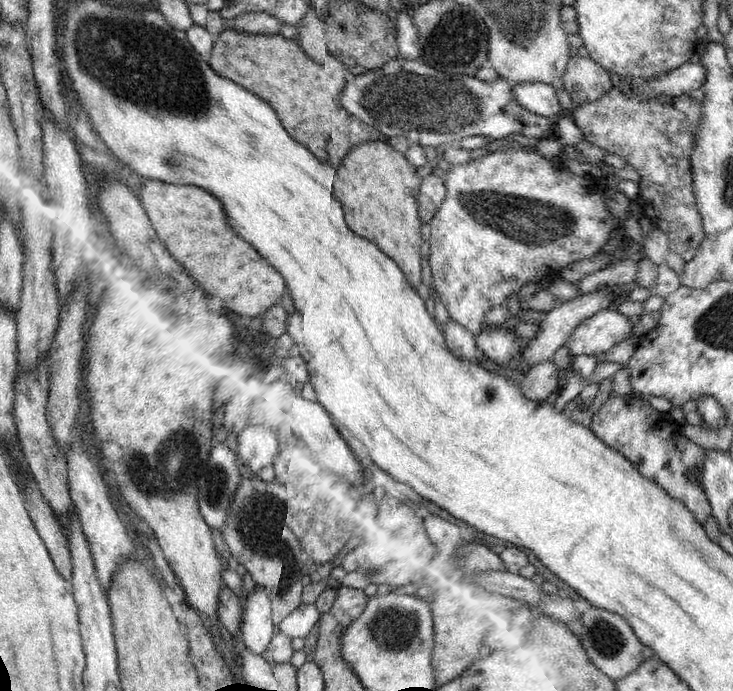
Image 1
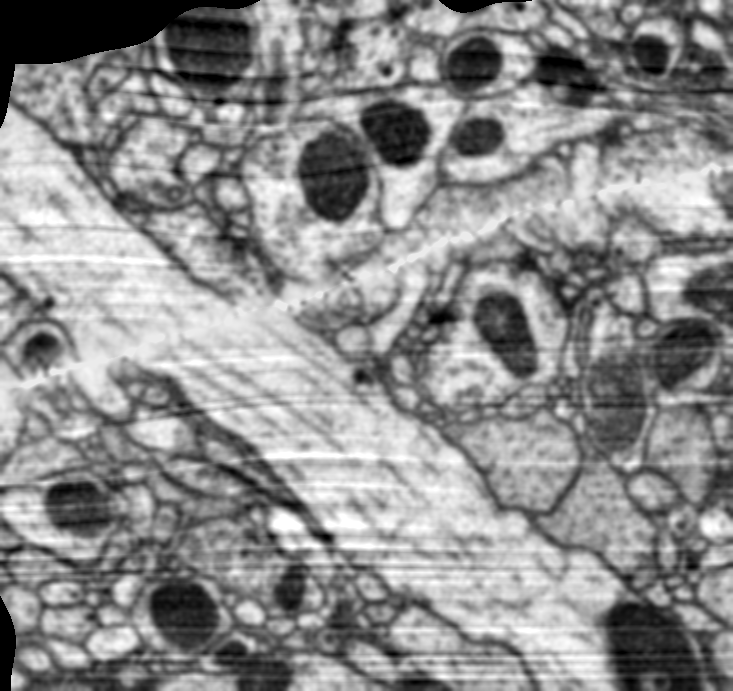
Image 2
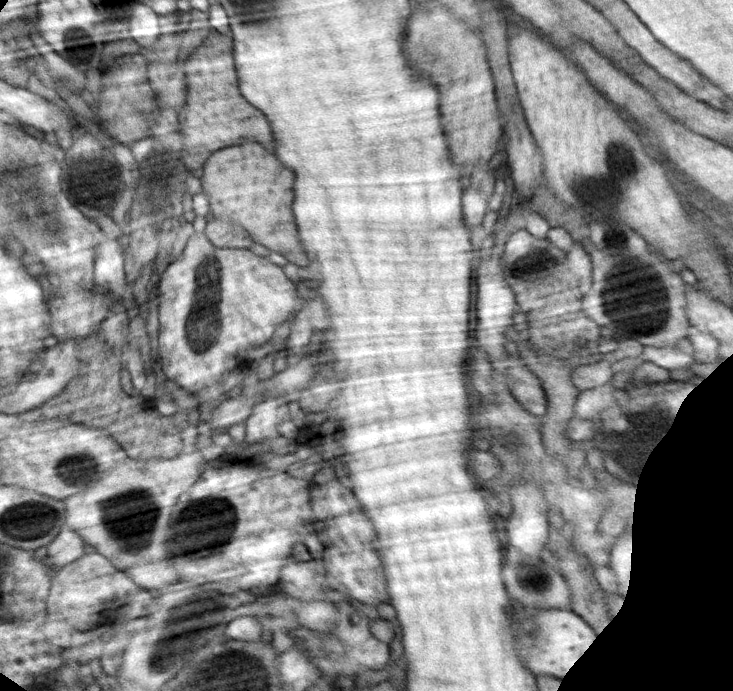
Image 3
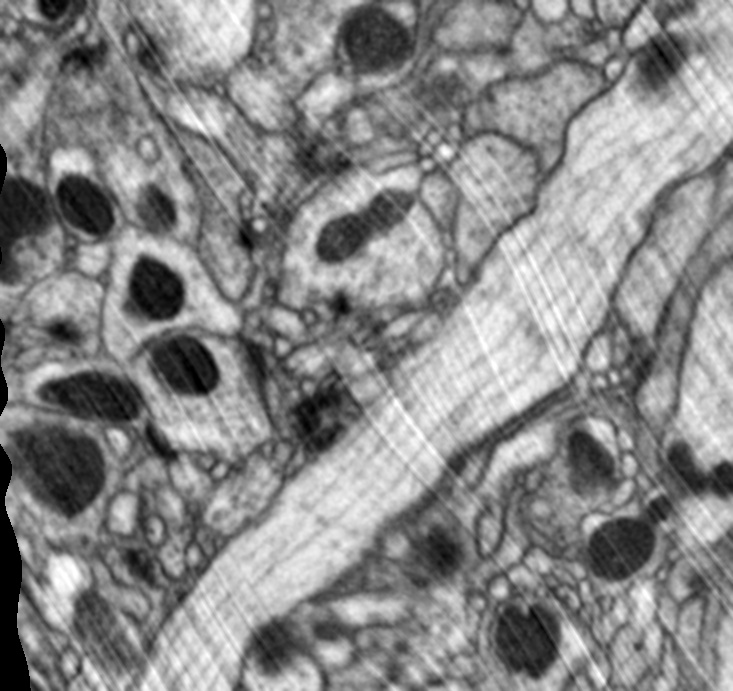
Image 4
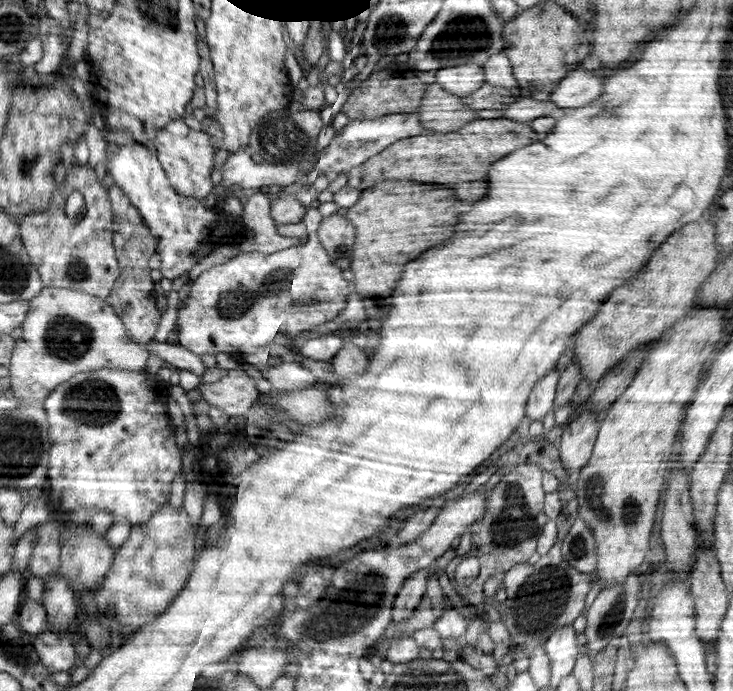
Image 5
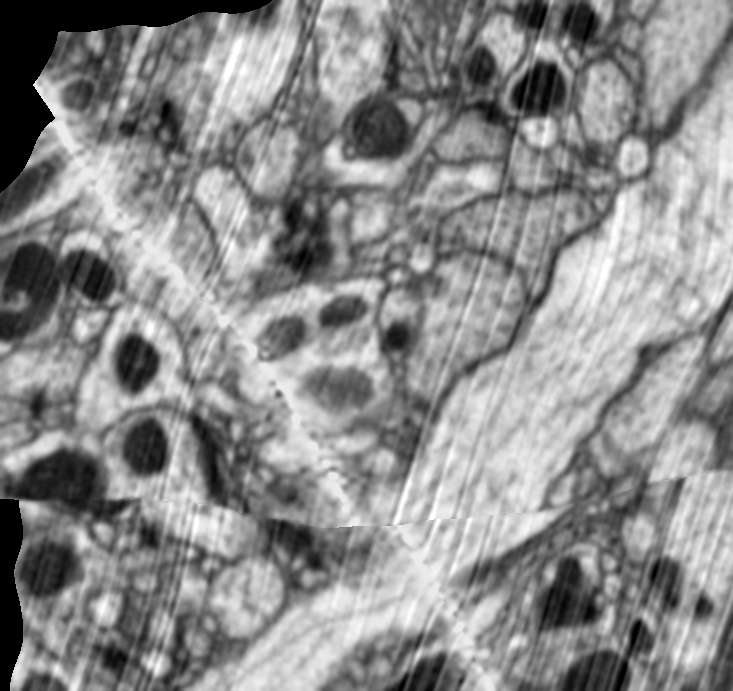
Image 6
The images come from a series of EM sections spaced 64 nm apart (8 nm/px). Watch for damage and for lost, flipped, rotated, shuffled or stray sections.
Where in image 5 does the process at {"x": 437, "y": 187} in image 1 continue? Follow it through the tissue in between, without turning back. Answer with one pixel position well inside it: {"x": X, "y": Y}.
{"x": 338, "y": 236}

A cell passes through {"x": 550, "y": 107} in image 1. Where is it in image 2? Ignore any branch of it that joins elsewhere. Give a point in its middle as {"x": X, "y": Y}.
{"x": 626, "y": 292}

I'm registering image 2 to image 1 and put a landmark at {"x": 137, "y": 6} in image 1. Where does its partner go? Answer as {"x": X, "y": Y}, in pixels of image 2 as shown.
{"x": 697, "y": 651}

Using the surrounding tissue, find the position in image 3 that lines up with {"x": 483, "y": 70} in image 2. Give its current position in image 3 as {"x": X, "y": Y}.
{"x": 25, "y": 511}

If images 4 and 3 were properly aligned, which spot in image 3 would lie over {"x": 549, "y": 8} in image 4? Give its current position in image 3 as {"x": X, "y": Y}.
{"x": 149, "y": 31}

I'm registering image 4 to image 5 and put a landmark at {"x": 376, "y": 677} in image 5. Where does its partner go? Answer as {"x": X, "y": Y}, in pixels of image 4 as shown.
{"x": 483, "y": 621}

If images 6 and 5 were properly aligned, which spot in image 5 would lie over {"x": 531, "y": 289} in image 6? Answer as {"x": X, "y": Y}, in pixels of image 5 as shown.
{"x": 466, "y": 194}

